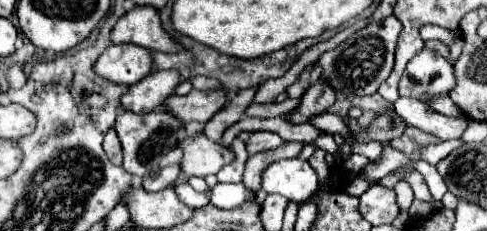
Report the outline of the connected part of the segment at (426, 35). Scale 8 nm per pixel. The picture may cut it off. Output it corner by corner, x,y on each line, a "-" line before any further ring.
421,26
421,38
423,40
443,40
447,46
451,44
451,32
449,30
443,30
439,26

